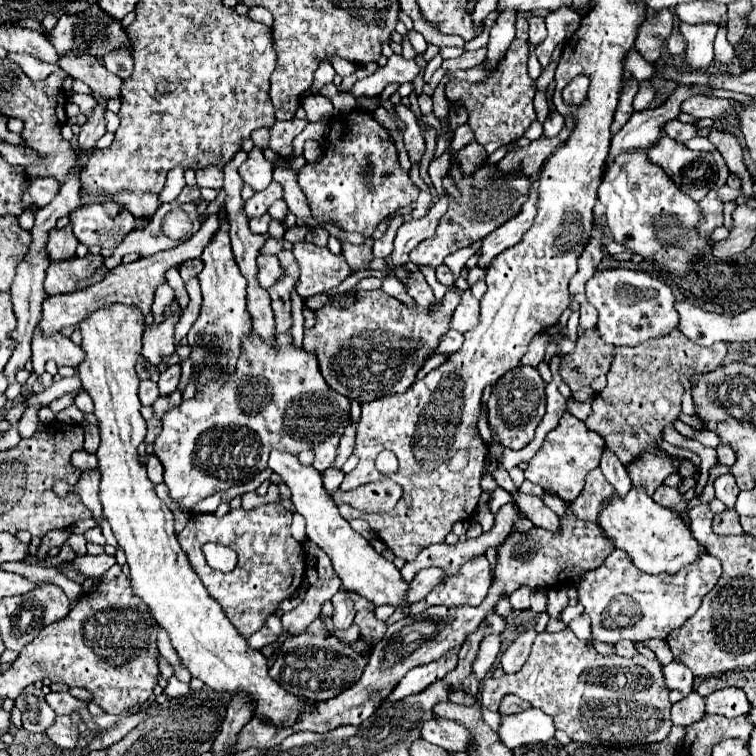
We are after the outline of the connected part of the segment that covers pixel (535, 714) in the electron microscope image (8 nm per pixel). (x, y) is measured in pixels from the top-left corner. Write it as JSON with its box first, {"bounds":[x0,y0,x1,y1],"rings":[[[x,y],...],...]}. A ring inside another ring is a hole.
{"bounds":[498,709,554,749],"rings":[[[526,709],[522,713],[502,717],[498,729],[502,743],[510,749],[530,743],[548,743],[550,739],[554,739],[554,733],[554,719],[550,719],[550,715],[540,709]]]}

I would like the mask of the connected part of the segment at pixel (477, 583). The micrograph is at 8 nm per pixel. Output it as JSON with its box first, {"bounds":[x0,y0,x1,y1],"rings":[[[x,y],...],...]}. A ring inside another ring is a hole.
{"bounds":[428,559,492,607],"rings":[[[472,559],[458,571],[458,575],[446,577],[434,591],[428,593],[428,605],[446,605],[446,607],[462,607],[462,605],[480,605],[488,595],[492,585],[488,559]]]}

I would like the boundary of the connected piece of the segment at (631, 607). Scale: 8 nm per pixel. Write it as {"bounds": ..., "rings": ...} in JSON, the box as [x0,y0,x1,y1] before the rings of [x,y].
{"bounds":[576,549,720,643],"rings":[[[614,549],[598,569],[582,577],[576,589],[578,601],[592,621],[594,641],[618,643],[626,639],[638,643],[650,637],[666,639],[672,629],[682,627],[698,611],[702,597],[714,589],[720,575],[720,561],[712,555],[704,555],[698,563],[678,571],[678,575],[650,575],[634,567],[626,551]]]}

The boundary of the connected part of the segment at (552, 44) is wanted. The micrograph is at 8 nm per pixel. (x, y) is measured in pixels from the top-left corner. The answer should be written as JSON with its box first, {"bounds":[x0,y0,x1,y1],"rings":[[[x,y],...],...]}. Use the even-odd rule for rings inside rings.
{"bounds":[534,7,580,67],"rings":[[[560,7],[554,15],[546,17],[548,37],[544,39],[542,45],[538,45],[534,49],[542,67],[548,67],[548,63],[552,59],[552,51],[556,49],[556,45],[566,43],[572,37],[572,33],[578,29],[578,25],[580,25],[580,15],[570,11],[568,7]]]}

